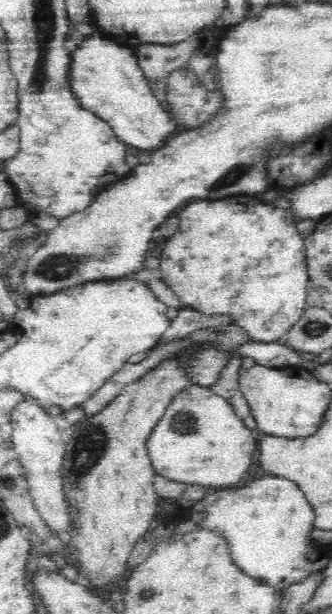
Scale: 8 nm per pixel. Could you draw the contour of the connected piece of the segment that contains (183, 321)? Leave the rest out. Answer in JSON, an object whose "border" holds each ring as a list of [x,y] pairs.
{"border":[[[181,309],[177,313],[177,317],[173,319],[173,323],[169,326],[169,329],[165,331],[165,335],[161,337],[159,344],[171,341],[172,339],[184,338],[199,329],[208,329],[211,327],[217,327],[217,325],[229,325],[229,319],[225,317],[205,317],[205,315],[199,315],[197,311],[191,311],[191,309]]]}

